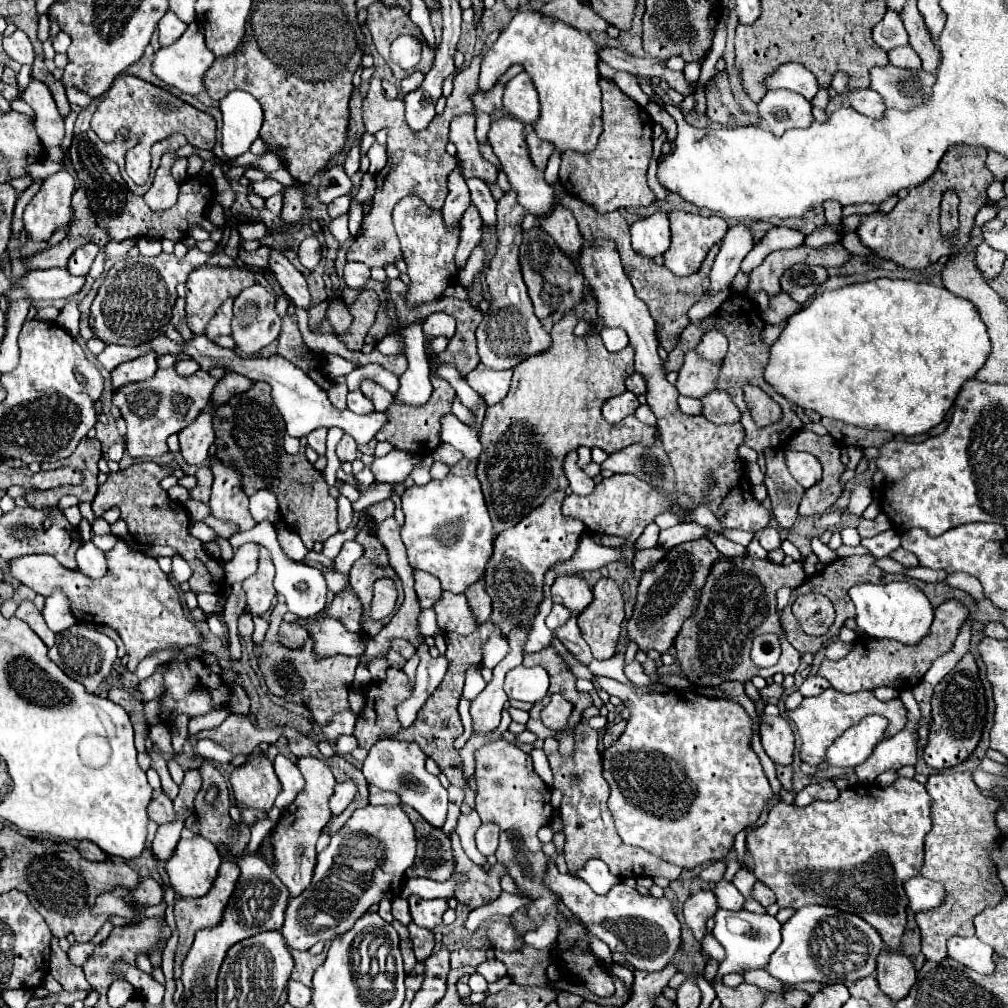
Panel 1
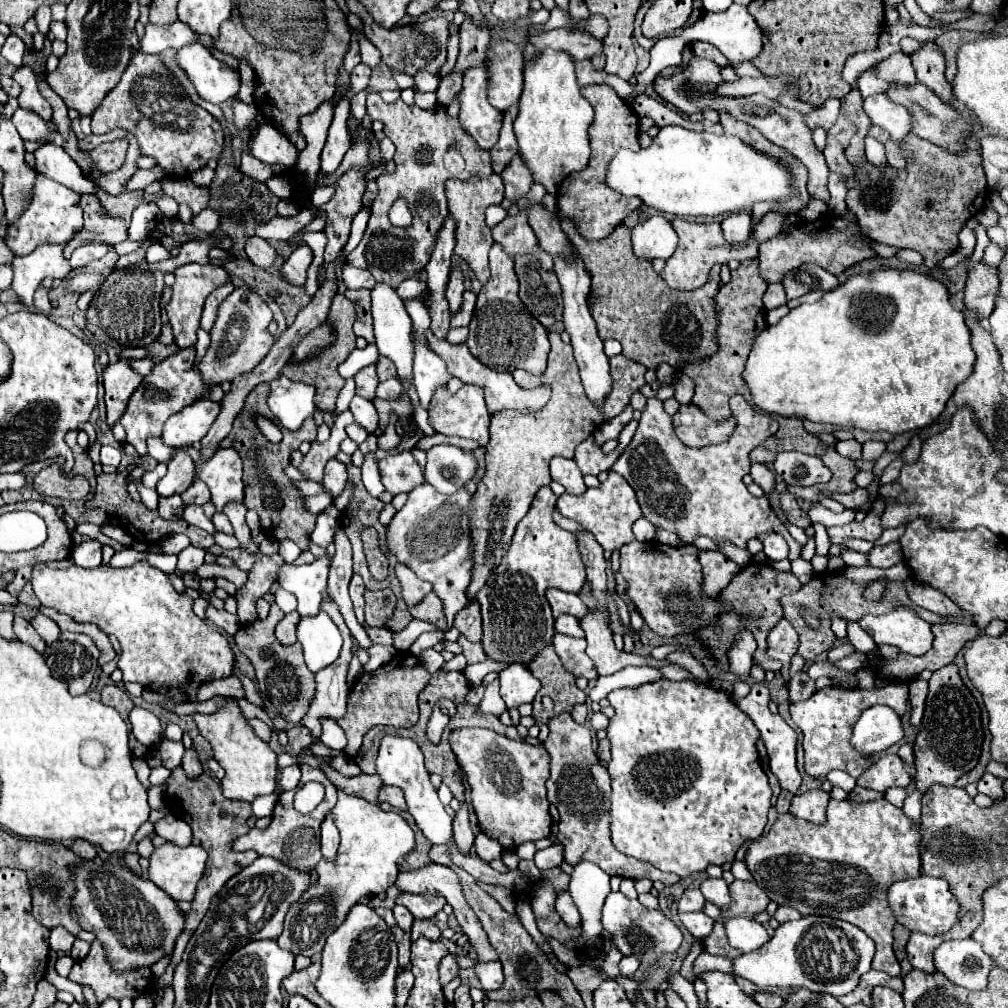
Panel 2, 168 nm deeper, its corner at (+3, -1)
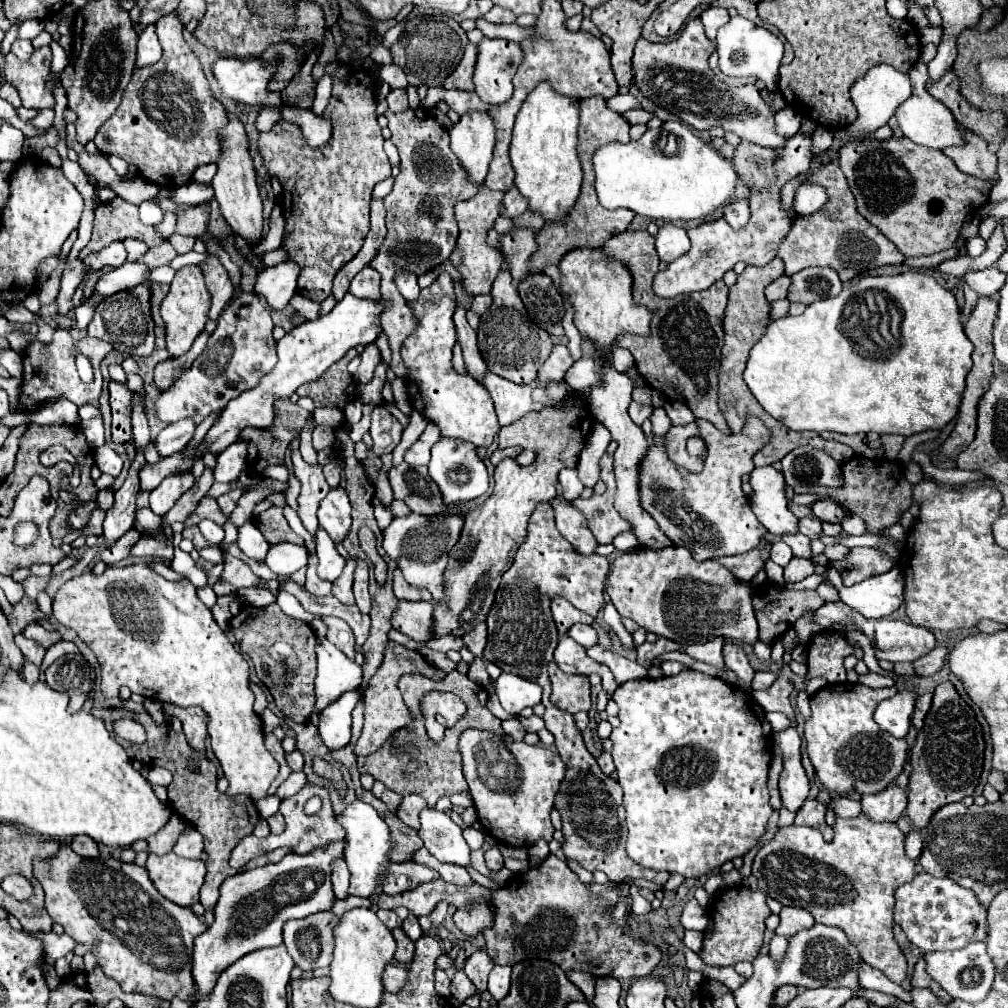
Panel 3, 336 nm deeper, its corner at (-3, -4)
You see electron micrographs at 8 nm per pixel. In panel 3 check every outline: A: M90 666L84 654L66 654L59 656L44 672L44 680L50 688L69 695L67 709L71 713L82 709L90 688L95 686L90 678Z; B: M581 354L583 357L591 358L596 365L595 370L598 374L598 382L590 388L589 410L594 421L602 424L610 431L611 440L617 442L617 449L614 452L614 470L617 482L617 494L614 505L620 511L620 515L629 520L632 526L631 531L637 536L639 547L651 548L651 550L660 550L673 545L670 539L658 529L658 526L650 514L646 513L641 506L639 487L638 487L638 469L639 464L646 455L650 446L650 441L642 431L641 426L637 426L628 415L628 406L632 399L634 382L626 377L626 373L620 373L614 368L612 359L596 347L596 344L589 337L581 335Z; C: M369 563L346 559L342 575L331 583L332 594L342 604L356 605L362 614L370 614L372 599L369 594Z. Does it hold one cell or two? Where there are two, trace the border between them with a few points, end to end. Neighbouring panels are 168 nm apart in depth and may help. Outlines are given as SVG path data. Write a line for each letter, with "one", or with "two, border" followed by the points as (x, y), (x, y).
A: one
B: one
C: two, border (357, 561), (352, 580), (352, 592), (356, 604)

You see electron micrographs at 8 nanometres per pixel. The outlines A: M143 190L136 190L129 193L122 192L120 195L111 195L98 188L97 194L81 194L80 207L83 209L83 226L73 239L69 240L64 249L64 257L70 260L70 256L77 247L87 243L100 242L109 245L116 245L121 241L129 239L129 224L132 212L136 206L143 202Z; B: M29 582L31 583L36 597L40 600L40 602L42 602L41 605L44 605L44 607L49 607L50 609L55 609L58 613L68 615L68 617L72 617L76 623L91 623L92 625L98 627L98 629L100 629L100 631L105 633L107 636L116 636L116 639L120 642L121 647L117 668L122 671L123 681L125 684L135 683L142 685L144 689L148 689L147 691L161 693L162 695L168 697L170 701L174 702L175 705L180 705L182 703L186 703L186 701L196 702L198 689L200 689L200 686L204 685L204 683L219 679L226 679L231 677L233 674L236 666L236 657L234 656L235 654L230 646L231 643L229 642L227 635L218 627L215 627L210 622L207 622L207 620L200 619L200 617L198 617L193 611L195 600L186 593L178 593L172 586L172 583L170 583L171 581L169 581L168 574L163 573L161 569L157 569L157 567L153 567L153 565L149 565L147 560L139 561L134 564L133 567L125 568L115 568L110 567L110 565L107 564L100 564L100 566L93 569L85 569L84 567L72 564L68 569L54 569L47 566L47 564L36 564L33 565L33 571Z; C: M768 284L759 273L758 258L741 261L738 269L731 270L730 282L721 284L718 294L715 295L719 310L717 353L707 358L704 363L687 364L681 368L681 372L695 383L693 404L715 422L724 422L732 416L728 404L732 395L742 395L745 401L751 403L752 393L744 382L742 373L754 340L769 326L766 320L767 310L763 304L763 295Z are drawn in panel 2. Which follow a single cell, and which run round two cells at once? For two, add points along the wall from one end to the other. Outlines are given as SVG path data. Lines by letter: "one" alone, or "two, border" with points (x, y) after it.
A: two, border (97, 194), (96, 196), (103, 208), (109, 214), (115, 215), (127, 223)
B: one
C: one

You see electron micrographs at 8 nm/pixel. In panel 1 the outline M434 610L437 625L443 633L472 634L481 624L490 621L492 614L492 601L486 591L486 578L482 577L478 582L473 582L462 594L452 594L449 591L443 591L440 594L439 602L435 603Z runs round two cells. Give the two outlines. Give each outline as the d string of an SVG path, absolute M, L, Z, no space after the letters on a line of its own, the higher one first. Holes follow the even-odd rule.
M482 577L478 582L473 582L473 584L465 589L464 594L471 609L473 609L475 619L479 621L479 625L490 621L492 601L486 591L486 578Z
M443 591L434 610L437 625L443 633L472 634L480 626L464 593L452 594Z

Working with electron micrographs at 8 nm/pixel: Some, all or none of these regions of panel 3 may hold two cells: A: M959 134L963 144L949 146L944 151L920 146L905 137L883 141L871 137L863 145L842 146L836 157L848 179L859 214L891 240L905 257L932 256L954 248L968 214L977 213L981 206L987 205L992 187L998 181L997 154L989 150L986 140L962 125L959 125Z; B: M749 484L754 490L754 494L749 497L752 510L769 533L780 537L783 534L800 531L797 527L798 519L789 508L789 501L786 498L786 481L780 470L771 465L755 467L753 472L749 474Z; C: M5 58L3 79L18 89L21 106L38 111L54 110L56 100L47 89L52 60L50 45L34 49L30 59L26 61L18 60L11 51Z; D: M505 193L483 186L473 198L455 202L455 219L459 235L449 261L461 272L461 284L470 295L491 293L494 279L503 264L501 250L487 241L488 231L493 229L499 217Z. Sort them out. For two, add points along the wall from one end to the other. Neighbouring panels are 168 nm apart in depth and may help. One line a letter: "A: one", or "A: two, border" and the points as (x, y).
A: two, border (944, 151), (963, 171), (977, 177), (990, 178), (995, 182)
B: one
C: one
D: one

